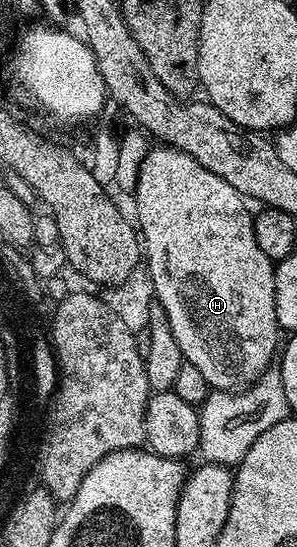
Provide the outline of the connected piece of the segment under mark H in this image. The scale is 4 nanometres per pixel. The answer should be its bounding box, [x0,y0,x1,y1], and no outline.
[132,146,280,390]

